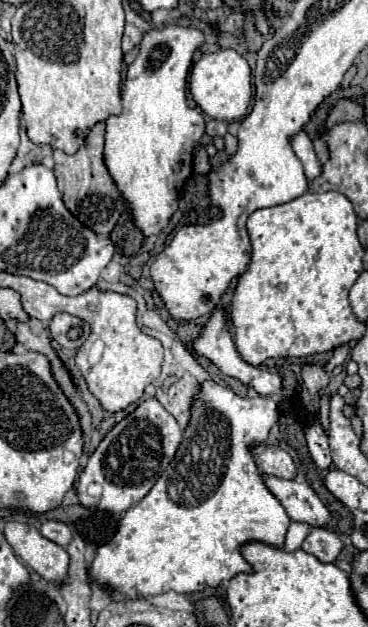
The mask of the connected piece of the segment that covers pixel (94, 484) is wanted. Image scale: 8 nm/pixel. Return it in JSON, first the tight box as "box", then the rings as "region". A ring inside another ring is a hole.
{"box":[76,398,182,514],"region":[[[146,398],[138,408],[124,416],[90,454],[86,468],[76,482],[76,496],[82,506],[96,508],[112,514],[126,512],[132,504],[140,502],[162,476],[164,468],[172,462],[182,440],[182,430],[174,416],[164,410],[156,398]]]}

